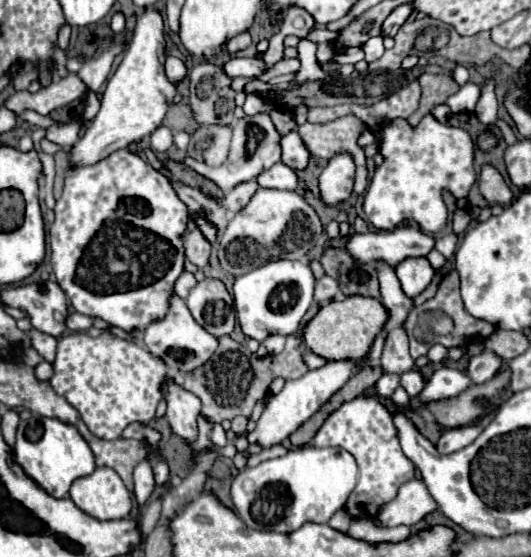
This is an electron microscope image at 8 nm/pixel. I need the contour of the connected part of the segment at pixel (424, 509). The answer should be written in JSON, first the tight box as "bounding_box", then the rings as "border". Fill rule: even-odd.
{"bounding_box":[378,480,438,528],"border":[[[410,480],[404,486],[400,486],[398,496],[388,502],[388,506],[380,508],[378,520],[382,522],[382,526],[392,528],[392,526],[414,526],[418,524],[424,516],[432,514],[434,510],[438,510],[436,500],[430,496],[424,480]]]}

